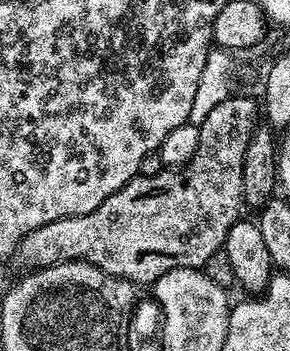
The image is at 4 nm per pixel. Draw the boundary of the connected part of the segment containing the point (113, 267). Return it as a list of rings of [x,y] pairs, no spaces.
[[[239,96],[227,98],[199,125],[199,147],[193,160],[178,168],[164,168],[157,176],[139,174],[129,184],[113,192],[109,200],[93,208],[93,212],[53,220],[29,232],[23,237],[17,258],[28,262],[31,268],[82,260],[136,284],[153,284],[165,276],[165,272],[173,272],[177,268],[200,269],[207,263],[209,256],[223,248],[229,228],[240,221],[239,209],[245,206],[241,192],[241,164],[245,148],[249,148],[249,140],[260,122],[261,106],[256,99],[254,102],[251,98]]]

